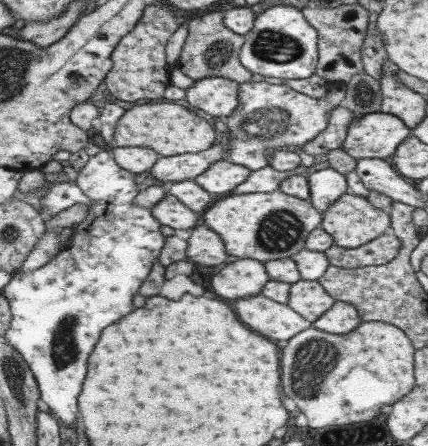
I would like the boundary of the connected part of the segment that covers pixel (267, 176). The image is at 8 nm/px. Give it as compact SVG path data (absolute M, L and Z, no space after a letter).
M268 165L263 166L261 169L250 171L245 181L241 182L237 187L233 188L227 195L239 195L250 193L269 193L277 190L279 182L285 176L302 175L307 177L307 167L299 165L291 171L277 171Z

